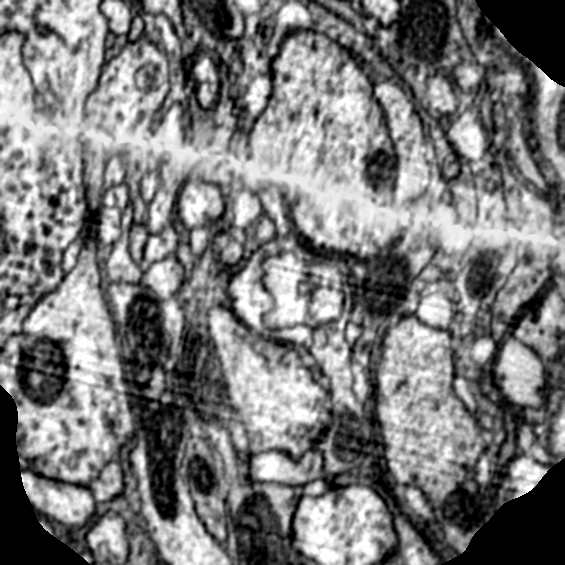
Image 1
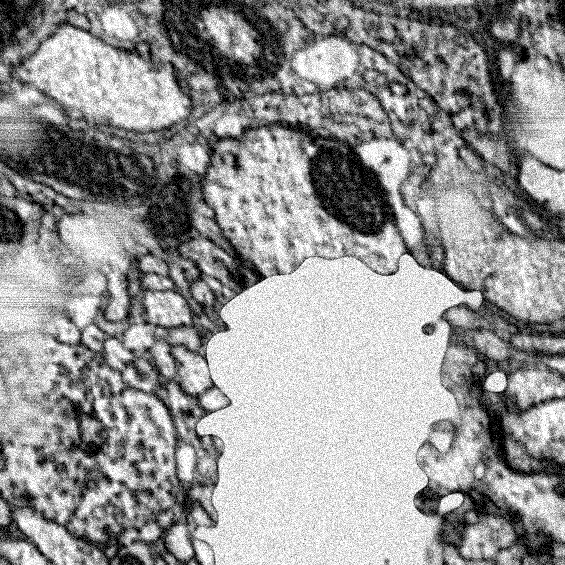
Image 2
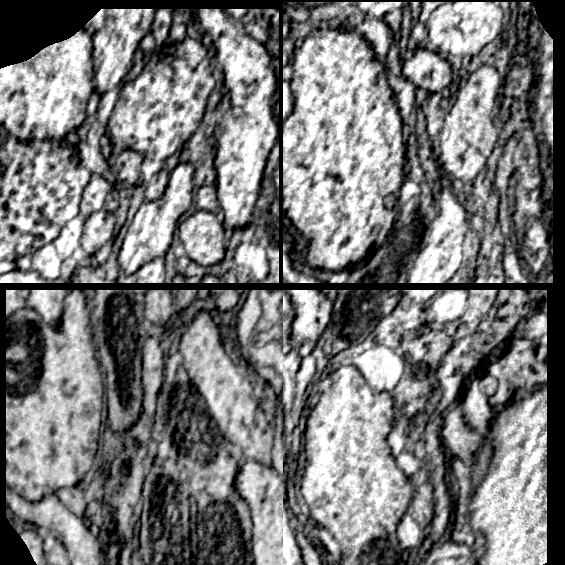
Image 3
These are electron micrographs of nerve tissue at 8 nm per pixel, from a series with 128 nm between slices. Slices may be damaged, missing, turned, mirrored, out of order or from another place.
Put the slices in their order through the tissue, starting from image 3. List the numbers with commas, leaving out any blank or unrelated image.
3, 1, 2

